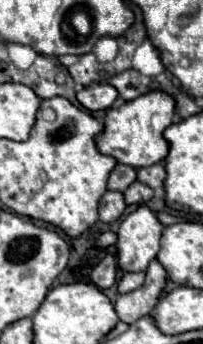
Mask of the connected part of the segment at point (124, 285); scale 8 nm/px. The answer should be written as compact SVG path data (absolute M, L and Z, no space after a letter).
M135 272L135 274L123 274L123 278L117 280L117 292L119 294L127 294L135 288L139 288L145 280L145 274L143 272Z

